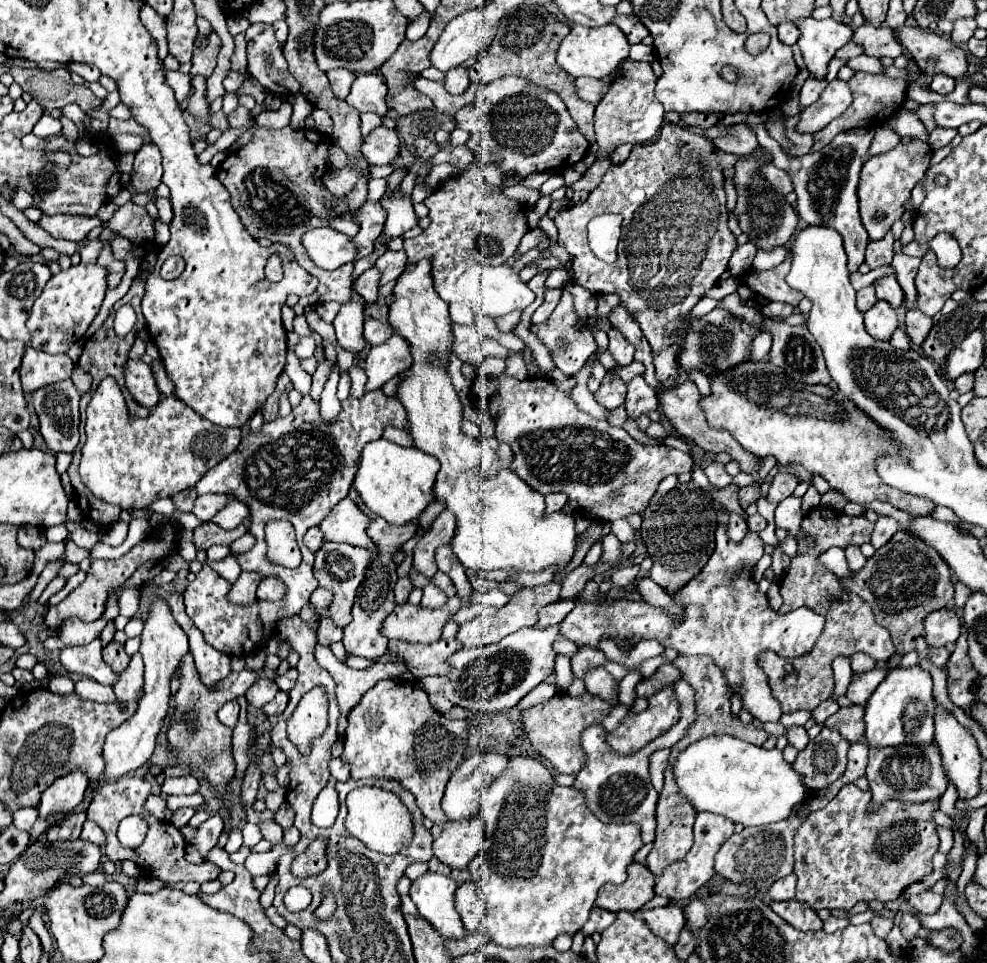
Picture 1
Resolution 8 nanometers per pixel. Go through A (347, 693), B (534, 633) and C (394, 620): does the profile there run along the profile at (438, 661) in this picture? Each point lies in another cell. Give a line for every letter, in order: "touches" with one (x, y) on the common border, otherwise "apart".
A: touches (407, 662)
B: touches (447, 662)
C: touches (413, 641)

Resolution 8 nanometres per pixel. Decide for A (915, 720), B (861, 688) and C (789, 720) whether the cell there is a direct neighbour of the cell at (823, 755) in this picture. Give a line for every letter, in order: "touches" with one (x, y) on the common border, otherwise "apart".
A: apart
B: apart
C: apart

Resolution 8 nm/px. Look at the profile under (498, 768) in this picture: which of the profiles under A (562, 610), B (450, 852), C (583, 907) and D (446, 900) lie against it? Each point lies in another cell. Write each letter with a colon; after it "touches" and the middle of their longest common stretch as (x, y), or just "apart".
A: apart
B: touches (462, 819)
C: touches (491, 785)
D: apart

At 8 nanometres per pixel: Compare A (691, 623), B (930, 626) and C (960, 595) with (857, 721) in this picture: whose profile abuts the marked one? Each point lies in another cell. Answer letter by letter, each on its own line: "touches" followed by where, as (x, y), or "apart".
A: apart
B: apart
C: apart

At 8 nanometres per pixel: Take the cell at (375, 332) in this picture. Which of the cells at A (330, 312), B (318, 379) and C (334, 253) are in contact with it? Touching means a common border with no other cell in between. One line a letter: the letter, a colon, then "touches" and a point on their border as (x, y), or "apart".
A: apart
B: apart
C: apart

